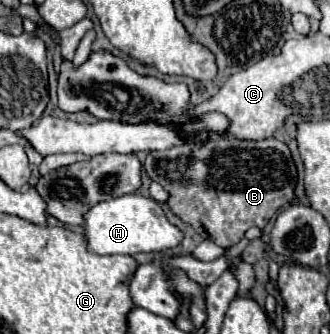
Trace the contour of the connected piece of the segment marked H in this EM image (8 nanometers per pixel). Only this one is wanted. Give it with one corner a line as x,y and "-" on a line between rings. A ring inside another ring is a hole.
140,193
122,195
112,201
94,205
84,215
84,229
88,237
88,251
96,255
136,255
136,253
160,253
174,249
182,243
184,233
172,225
160,203

